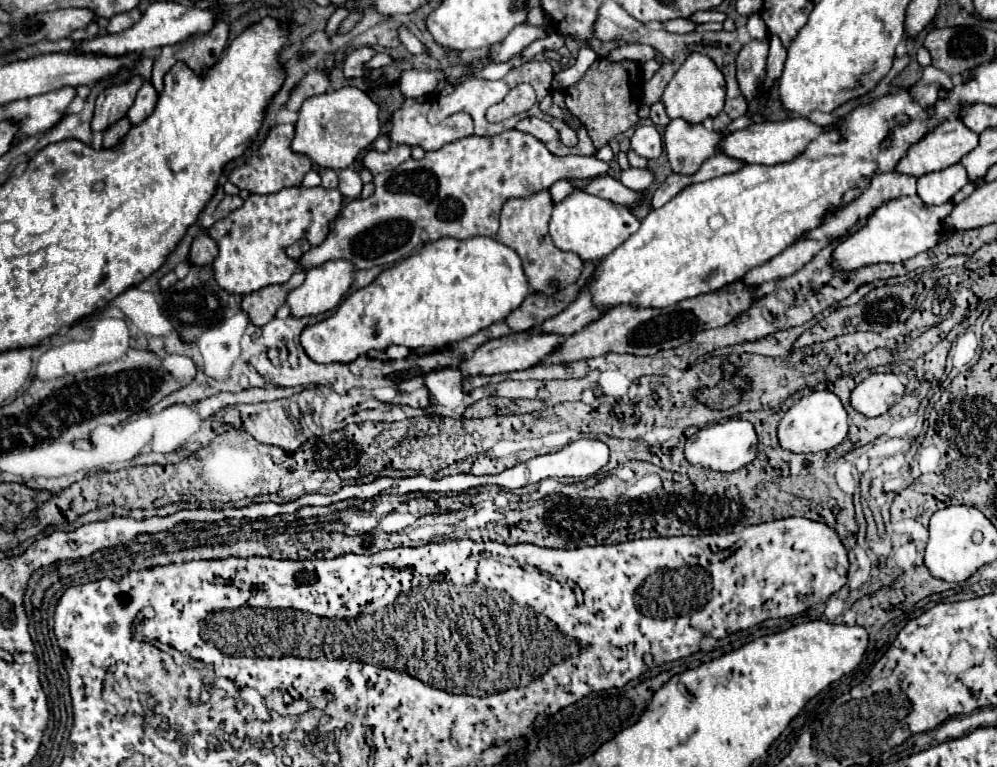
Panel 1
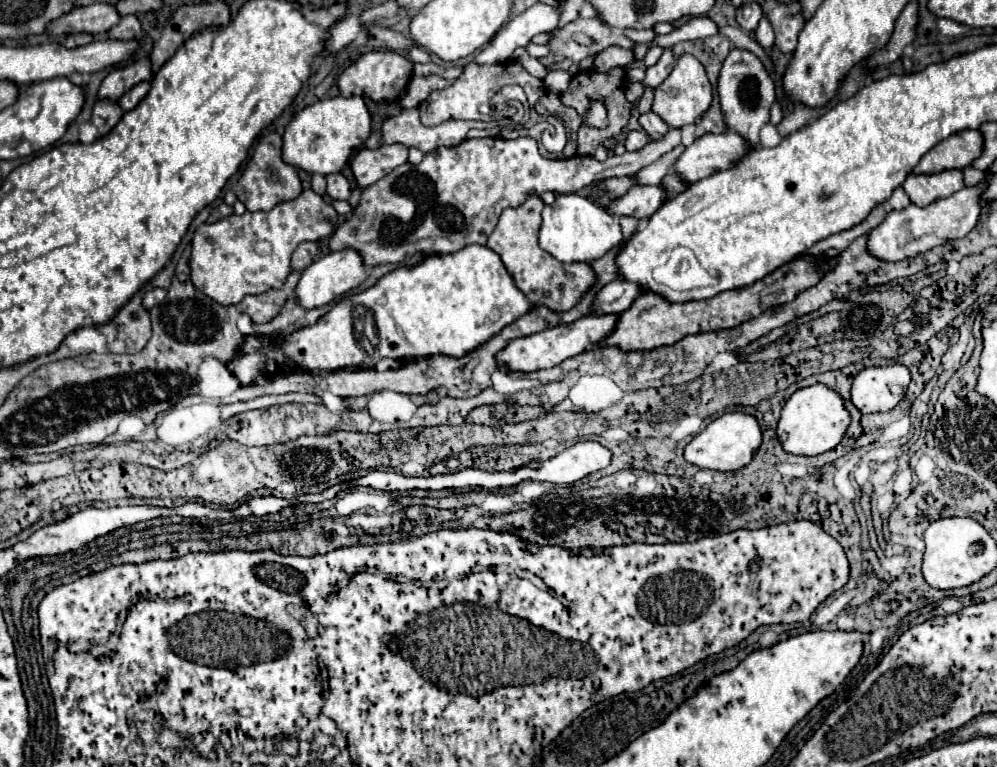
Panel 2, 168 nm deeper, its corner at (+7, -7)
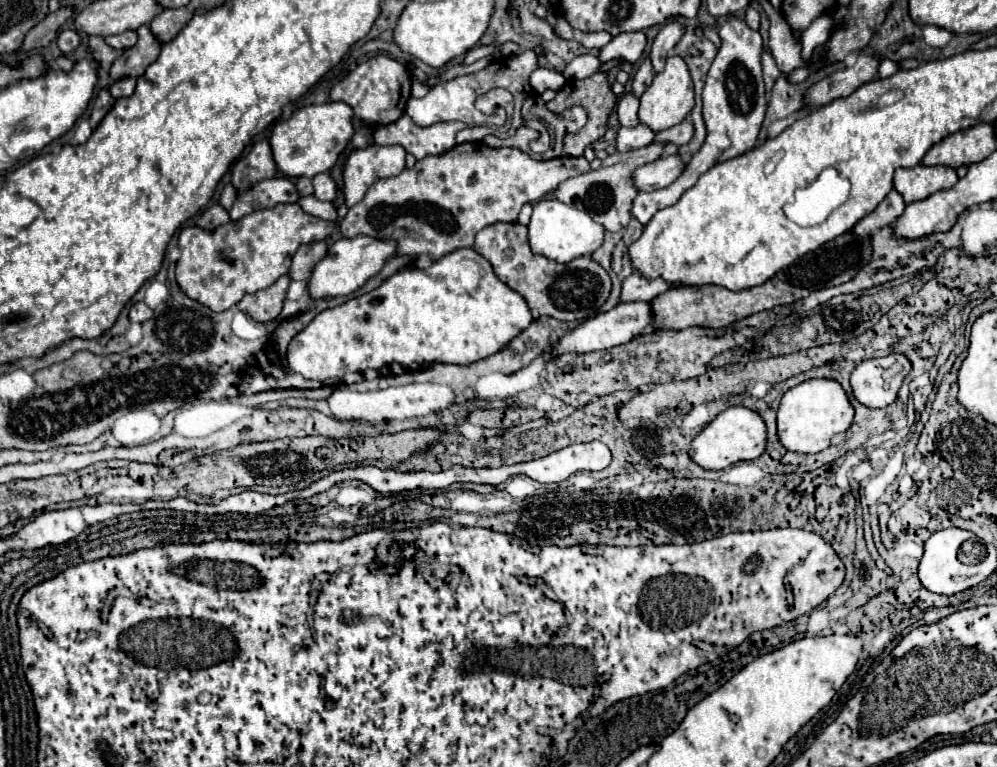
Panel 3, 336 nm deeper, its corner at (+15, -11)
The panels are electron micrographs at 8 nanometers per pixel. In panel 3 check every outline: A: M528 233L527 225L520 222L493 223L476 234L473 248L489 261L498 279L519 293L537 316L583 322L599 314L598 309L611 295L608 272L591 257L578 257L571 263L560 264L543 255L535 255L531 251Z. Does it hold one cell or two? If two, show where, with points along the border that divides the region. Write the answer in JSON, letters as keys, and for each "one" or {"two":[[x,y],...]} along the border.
{"A":"one"}

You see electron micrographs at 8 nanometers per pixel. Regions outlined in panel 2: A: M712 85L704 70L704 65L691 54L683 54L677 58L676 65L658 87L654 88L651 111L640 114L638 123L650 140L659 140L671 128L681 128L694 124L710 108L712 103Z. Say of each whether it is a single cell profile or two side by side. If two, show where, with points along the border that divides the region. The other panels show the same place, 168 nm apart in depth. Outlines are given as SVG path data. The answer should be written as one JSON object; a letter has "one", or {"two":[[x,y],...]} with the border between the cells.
{"A":{"two":[[651,110],[661,119],[670,128]]}}

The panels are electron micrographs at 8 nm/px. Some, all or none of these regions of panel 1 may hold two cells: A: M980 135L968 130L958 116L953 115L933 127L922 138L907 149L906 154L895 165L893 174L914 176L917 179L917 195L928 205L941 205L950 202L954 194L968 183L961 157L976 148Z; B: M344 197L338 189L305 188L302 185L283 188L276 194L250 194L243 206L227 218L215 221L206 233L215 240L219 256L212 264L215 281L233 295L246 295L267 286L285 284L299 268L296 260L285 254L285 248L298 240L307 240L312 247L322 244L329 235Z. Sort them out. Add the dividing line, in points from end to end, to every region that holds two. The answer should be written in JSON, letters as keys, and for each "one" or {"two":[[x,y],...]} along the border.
{"A":{"two":[[959,163],[953,163],[937,171],[923,173],[917,179]]},"B":"one"}

